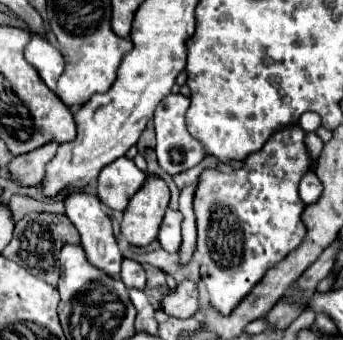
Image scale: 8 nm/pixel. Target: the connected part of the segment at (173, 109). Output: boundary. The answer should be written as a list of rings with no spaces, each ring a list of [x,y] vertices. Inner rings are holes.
[[[169,94],[155,110],[155,132],[157,132],[157,160],[159,166],[169,172],[169,174],[179,174],[185,172],[193,166],[197,166],[203,160],[203,148],[199,146],[199,142],[195,142],[195,138],[191,138],[191,134],[187,134],[185,128],[185,112],[189,108],[189,98],[185,98],[183,94]]]

